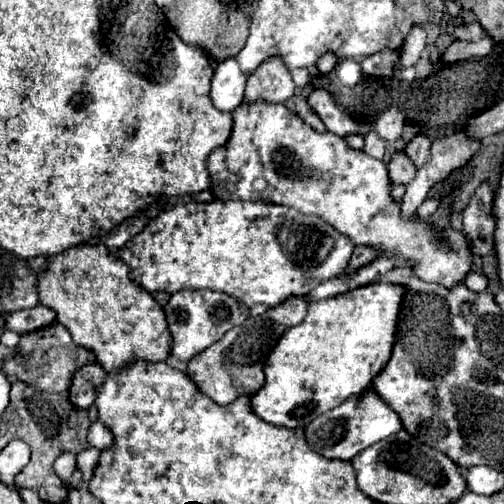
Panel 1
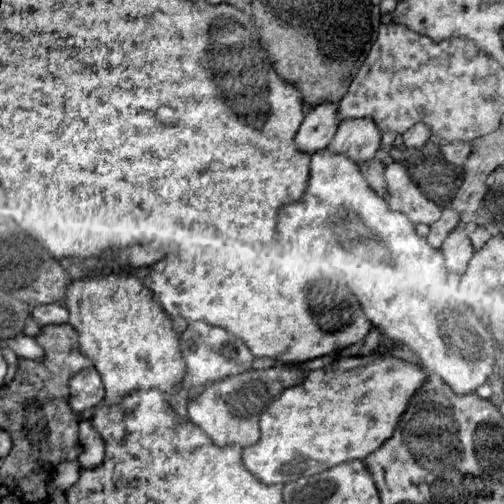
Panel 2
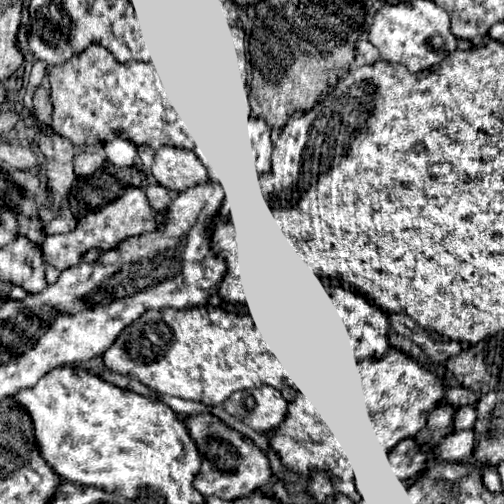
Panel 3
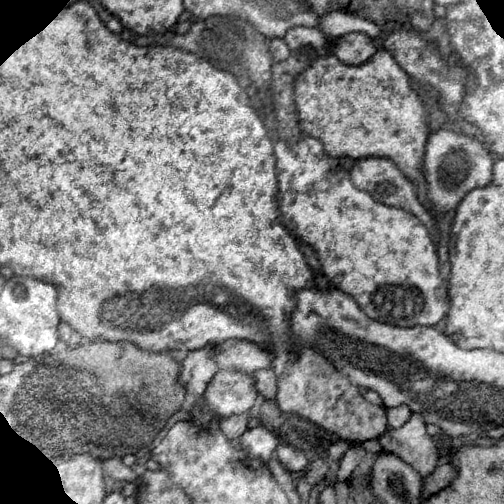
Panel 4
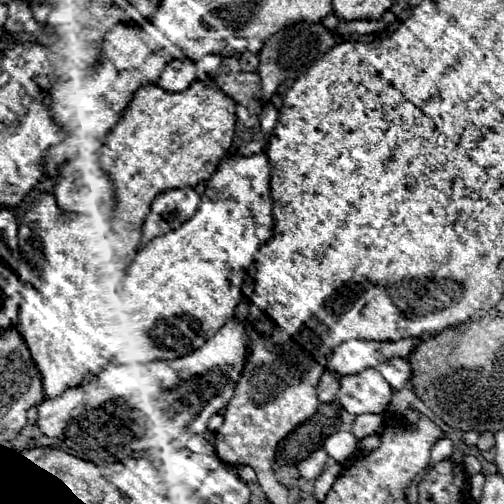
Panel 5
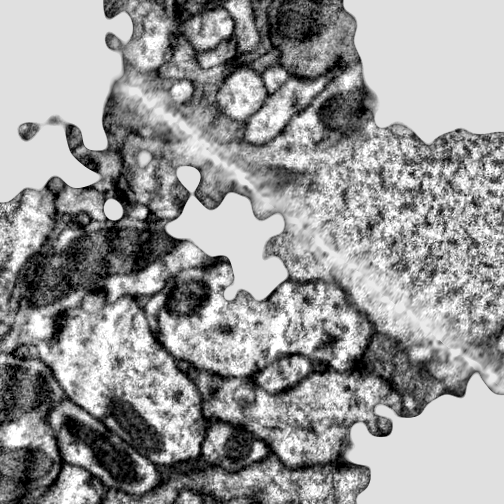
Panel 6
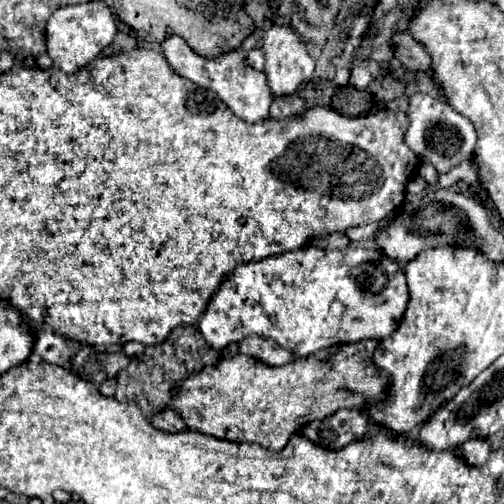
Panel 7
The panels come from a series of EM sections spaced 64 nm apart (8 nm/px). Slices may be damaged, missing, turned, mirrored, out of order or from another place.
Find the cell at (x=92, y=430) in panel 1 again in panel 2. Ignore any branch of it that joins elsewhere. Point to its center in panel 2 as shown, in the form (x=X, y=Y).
(x=92, y=453)

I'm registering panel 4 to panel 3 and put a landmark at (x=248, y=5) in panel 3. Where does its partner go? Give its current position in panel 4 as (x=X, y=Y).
(x=124, y=467)

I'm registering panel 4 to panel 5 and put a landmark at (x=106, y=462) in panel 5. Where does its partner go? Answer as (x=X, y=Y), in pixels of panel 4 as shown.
(x=493, y=440)

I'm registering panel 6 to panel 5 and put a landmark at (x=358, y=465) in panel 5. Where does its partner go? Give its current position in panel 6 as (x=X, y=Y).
(x=177, y=60)

